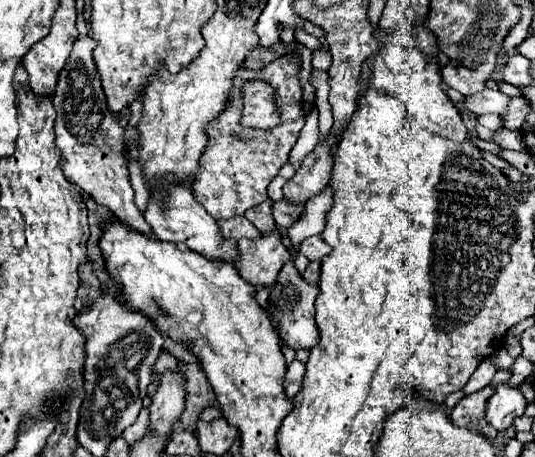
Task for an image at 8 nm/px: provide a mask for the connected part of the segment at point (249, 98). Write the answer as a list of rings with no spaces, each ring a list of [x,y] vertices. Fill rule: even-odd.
[[[244,81],[242,85],[242,117],[244,129],[274,129],[282,123],[276,89],[268,81]]]

